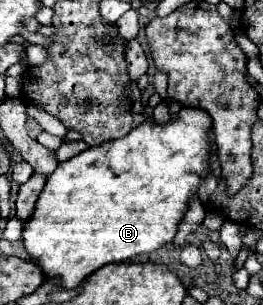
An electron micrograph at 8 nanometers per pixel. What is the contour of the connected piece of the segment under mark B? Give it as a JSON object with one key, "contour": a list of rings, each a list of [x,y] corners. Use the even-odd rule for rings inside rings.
{"contour":[[[181,109],[179,115],[175,119],[171,119],[167,125],[155,125],[155,123],[141,123],[137,129],[133,129],[129,135],[121,137],[121,139],[113,139],[113,141],[107,141],[99,147],[89,147],[87,151],[79,153],[77,157],[65,161],[65,163],[59,163],[57,169],[51,173],[51,177],[47,177],[47,183],[37,199],[37,205],[35,205],[35,211],[31,213],[31,217],[27,219],[25,227],[23,227],[23,243],[25,243],[25,251],[29,253],[31,261],[35,265],[41,267],[45,279],[59,279],[59,285],[63,289],[75,289],[81,285],[83,279],[87,279],[91,273],[95,273],[97,269],[101,269],[103,265],[107,263],[121,263],[121,261],[127,261],[131,257],[137,257],[137,255],[147,255],[151,251],[157,251],[161,249],[165,243],[169,243],[175,233],[177,233],[177,227],[185,215],[185,211],[189,209],[189,197],[197,191],[199,183],[201,183],[201,177],[207,175],[207,167],[209,167],[209,161],[207,161],[207,155],[209,155],[209,127],[211,127],[211,117],[207,115],[207,111],[203,109]]]}

